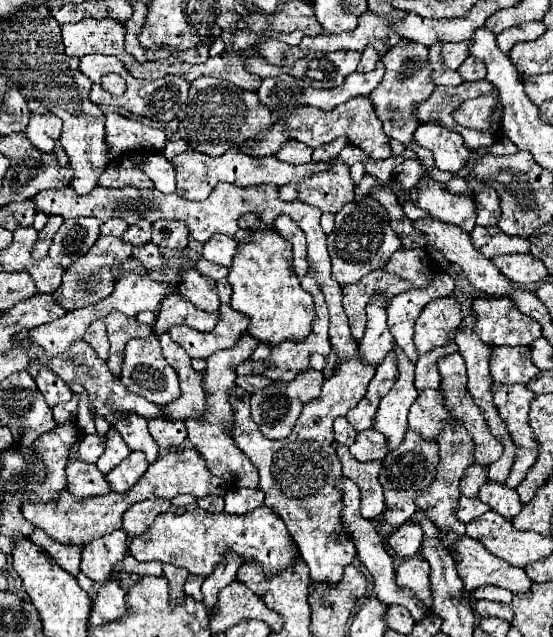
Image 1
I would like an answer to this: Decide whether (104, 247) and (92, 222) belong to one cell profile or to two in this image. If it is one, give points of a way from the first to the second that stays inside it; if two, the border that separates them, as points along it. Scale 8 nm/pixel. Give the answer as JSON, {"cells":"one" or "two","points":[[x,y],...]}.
{"cells":"two","points":[[64,268],[70,265],[71,260],[79,259],[82,255],[88,253],[101,235]]}

